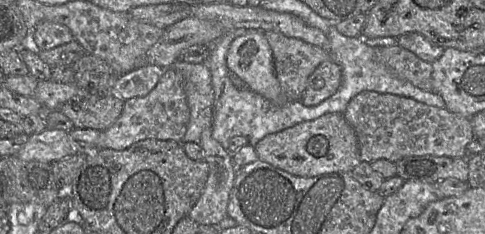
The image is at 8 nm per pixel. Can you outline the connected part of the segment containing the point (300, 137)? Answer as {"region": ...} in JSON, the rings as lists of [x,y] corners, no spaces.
{"region":[[[327,113],[277,133],[266,135],[255,146],[259,160],[294,176],[315,177],[333,172],[349,172],[360,162],[358,139],[342,113]]]}

